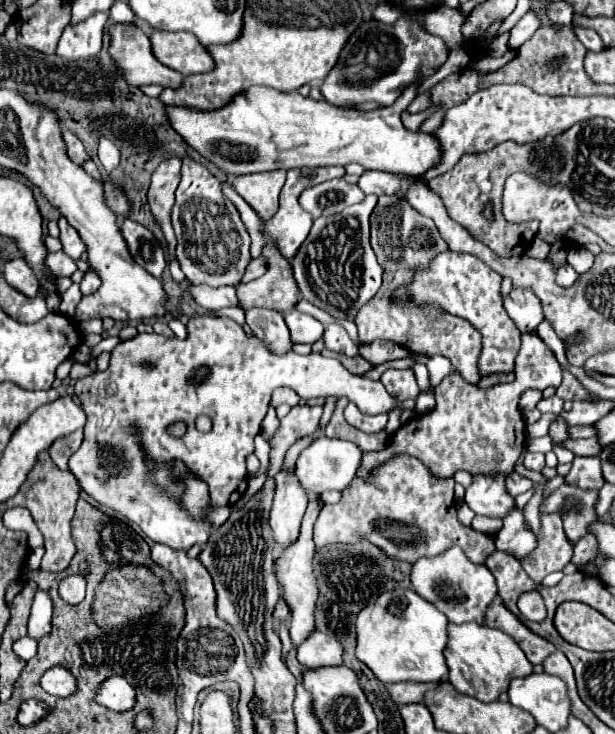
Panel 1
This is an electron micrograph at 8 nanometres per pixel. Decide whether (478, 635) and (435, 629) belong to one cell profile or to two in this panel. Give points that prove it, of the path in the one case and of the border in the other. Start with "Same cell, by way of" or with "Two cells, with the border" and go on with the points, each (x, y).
Two cells, with the border (447, 678), (449, 675), (449, 670), (443, 651), (447, 644), (447, 627), (449, 626), (449, 623)

